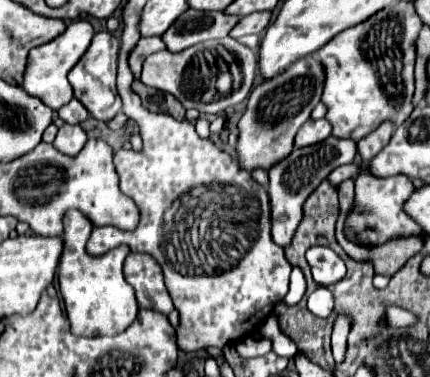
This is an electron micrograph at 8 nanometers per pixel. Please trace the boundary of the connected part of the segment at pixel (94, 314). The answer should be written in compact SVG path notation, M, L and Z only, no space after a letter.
M76 209L64 213L64 249L58 265L58 283L64 297L66 315L72 333L78 337L96 337L96 335L118 335L122 333L138 313L134 289L126 283L122 275L122 263L130 255L126 245L118 245L108 253L94 257L86 253L86 241L92 233L90 221Z

